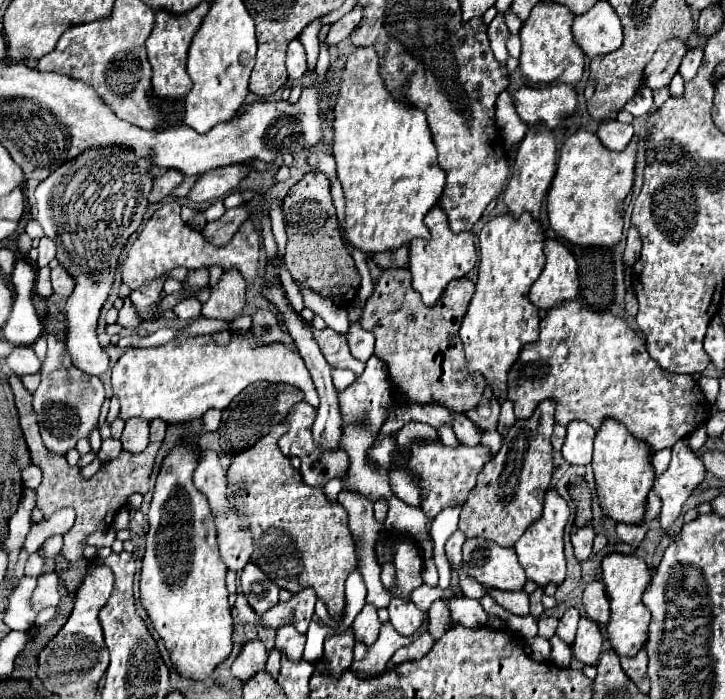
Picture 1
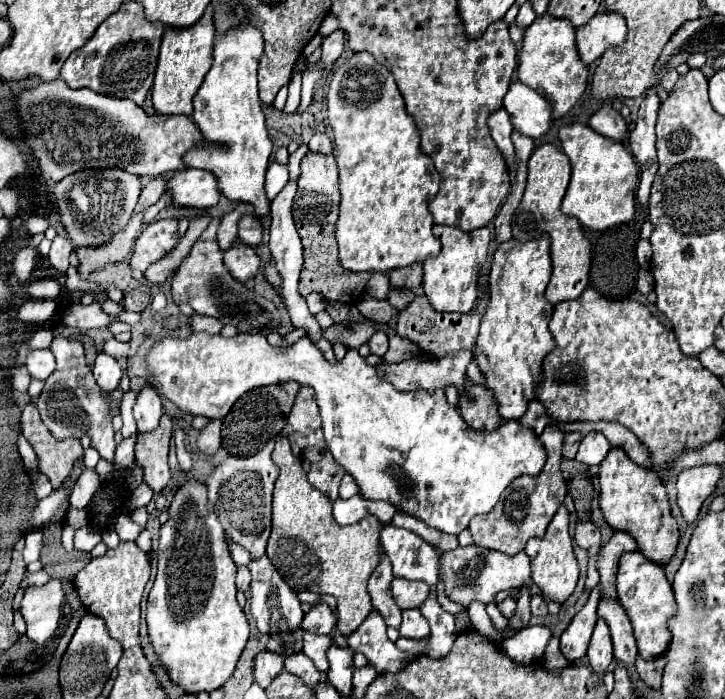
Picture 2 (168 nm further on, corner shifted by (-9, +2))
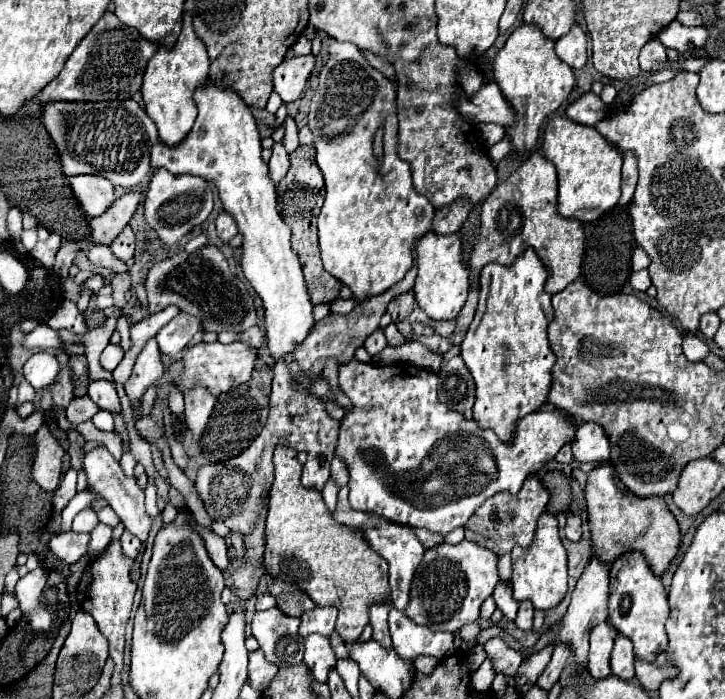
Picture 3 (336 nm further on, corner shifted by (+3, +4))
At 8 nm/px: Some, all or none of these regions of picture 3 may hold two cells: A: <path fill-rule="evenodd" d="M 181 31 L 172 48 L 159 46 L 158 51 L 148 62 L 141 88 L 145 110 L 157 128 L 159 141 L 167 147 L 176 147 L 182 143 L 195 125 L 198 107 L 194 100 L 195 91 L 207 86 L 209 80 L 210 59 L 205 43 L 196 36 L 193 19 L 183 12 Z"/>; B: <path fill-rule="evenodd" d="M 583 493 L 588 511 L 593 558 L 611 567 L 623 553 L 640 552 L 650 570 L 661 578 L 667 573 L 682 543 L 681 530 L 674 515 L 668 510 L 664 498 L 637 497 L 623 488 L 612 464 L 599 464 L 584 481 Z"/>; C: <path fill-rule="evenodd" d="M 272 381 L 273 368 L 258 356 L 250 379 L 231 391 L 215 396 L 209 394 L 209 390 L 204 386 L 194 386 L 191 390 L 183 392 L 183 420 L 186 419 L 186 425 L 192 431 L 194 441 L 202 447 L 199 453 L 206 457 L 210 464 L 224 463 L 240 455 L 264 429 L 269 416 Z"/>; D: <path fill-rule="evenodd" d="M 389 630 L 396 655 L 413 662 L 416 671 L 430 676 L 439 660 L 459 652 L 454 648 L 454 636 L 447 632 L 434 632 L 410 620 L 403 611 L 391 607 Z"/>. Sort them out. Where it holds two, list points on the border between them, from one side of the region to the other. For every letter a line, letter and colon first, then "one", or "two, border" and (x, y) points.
A: one
B: one
C: two, border (217, 396), (213, 409), (197, 441)
D: two, border (439, 659), (431, 655), (420, 655), (412, 661)

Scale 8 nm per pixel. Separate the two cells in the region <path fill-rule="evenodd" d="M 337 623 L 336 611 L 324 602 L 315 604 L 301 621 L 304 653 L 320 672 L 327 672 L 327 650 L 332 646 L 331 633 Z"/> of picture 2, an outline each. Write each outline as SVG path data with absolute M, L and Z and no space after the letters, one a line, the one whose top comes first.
M324 602L315 604L312 609L305 613L301 621L302 630L319 635L331 636L337 623L336 611Z
M302 630L303 647L301 653L304 653L320 672L327 672L329 663L327 661L327 650L332 646L333 641L329 635L319 635Z

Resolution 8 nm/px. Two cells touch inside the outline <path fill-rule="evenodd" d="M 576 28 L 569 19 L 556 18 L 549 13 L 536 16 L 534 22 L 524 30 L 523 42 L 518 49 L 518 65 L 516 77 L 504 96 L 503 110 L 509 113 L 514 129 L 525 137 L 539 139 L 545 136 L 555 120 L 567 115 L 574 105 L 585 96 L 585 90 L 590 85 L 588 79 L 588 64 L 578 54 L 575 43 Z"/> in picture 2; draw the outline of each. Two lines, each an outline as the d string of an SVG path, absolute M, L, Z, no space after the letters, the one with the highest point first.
M546 13L536 16L534 22L524 30L523 42L518 49L515 79L552 101L555 120L567 115L576 102L585 97L585 90L590 85L588 64L578 54L575 34L576 28L569 19Z
M515 78L513 83L510 84L506 96L504 96L503 110L509 113L514 129L533 140L545 136L555 124L552 101L547 97L543 97L541 92L536 92L531 87L524 86L520 80Z

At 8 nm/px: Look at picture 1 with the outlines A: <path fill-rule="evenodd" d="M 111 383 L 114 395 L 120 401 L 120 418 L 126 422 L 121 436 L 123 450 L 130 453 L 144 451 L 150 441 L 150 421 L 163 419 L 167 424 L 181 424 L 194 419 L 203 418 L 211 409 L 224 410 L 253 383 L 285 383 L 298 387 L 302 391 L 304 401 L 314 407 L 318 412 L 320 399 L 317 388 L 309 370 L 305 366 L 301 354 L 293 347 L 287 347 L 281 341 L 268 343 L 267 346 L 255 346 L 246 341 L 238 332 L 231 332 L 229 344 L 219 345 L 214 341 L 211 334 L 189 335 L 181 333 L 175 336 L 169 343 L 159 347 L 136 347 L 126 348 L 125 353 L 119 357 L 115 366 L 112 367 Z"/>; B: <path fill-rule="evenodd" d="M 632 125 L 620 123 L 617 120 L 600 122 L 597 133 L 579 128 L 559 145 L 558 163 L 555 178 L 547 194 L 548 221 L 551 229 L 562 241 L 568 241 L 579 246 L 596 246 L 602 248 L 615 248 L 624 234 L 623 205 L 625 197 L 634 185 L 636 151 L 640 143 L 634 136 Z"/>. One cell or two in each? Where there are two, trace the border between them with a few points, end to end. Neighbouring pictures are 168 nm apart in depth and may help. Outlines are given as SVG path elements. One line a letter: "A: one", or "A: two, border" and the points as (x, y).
A: two, border (149, 421), (145, 418), (134, 416), (126, 422)
B: two, border (595, 133), (598, 140), (604, 146), (610, 150), (618, 151), (624, 150), (634, 136)

